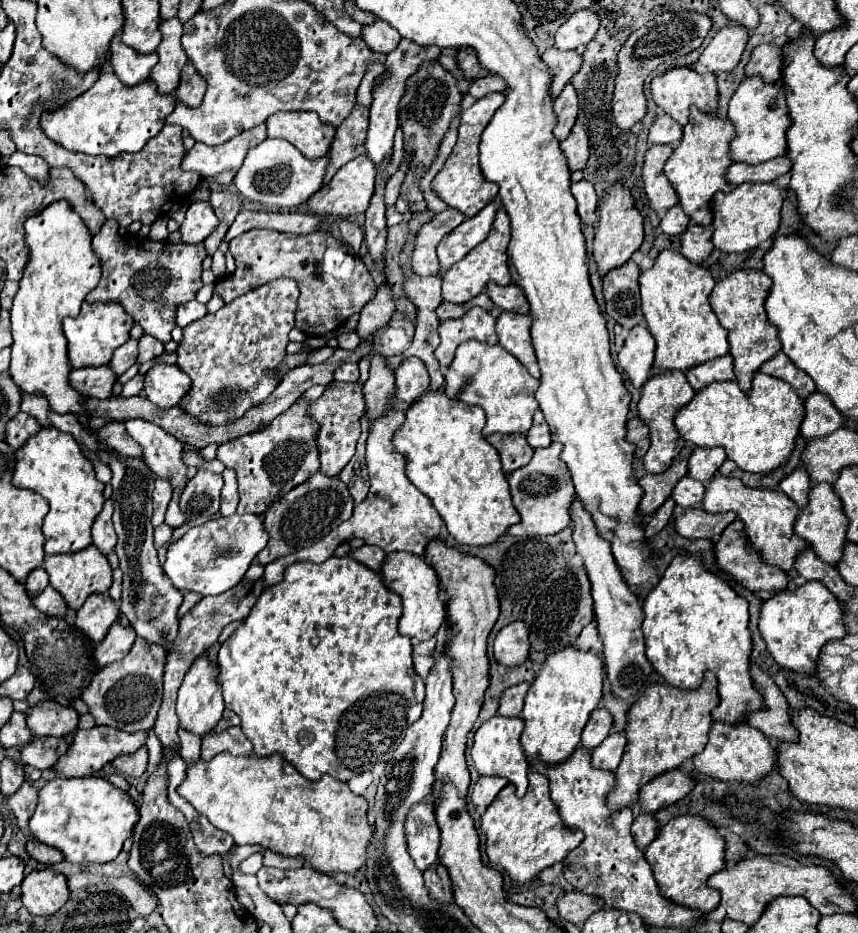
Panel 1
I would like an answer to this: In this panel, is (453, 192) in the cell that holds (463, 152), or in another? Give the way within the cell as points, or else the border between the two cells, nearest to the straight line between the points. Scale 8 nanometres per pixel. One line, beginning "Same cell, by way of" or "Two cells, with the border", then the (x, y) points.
Same cell, by way of (457, 172)

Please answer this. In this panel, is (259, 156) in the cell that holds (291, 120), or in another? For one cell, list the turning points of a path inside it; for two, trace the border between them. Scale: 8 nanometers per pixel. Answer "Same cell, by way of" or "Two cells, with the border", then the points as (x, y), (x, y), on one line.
Two cells, with the border (267, 138), (278, 138), (290, 141), (292, 145), (296, 146), (296, 149), (299, 149), (303, 153), (303, 156), (309, 158), (320, 158), (329, 154)

